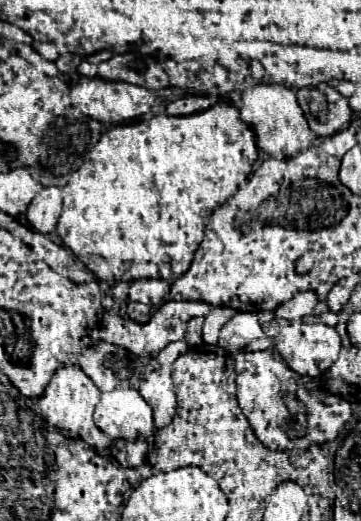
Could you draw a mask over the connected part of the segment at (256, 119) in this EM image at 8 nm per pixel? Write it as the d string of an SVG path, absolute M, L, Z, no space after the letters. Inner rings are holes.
M255 84L247 88L241 96L239 114L255 130L255 140L259 150L275 160L295 156L299 150L305 150L315 138L315 134L307 128L301 116L295 94L279 84Z

